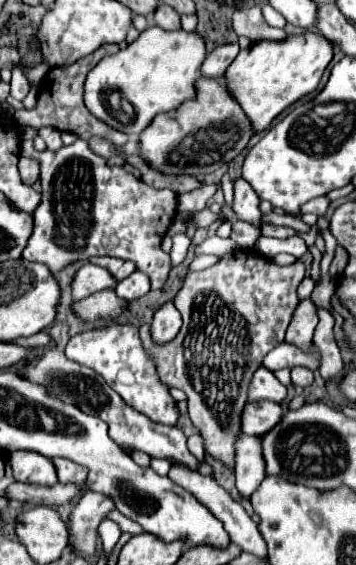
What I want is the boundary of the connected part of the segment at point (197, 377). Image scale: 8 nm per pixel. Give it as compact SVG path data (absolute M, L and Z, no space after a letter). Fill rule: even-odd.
M236 250L232 254L222 256L218 264L200 272L188 272L184 276L182 288L176 294L176 298L180 298L180 312L184 324L180 328L180 334L172 342L166 342L166 346L156 346L156 342L152 342L150 328L146 324L140 326L140 338L144 342L144 348L156 360L162 382L168 382L168 386L186 392L188 412L194 426L200 430L204 448L228 466L234 464L234 442L240 436L240 414L248 400L248 384L252 380L252 374L262 366L264 356L284 342L286 328L290 324L294 308L300 302L296 288L302 278L304 264L300 260L290 266L278 266L256 250Z

